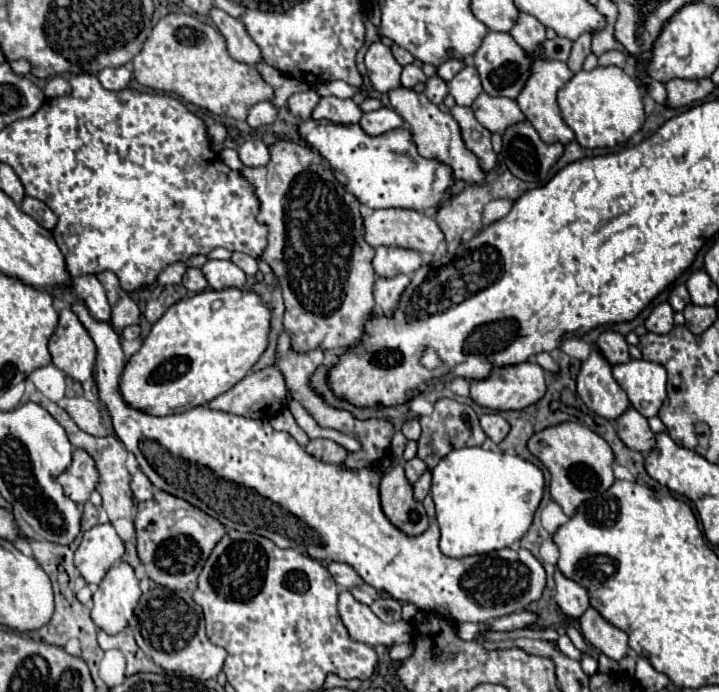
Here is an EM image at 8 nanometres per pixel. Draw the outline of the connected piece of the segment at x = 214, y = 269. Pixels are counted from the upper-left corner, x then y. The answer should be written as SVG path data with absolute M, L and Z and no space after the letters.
M209 260L203 266L203 274L213 290L245 288L247 284L247 274L231 260Z

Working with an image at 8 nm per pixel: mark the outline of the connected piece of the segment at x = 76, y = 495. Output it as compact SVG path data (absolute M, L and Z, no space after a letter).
M75 450L71 468L65 470L57 478L57 482L61 482L61 486L65 488L65 496L75 500L79 506L83 506L91 490L95 490L97 486L97 470L93 458L83 450Z

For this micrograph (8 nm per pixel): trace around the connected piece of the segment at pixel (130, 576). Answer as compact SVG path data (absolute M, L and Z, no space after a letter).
M117 562L101 580L93 594L91 620L109 636L127 628L129 618L141 598L139 580L127 562Z

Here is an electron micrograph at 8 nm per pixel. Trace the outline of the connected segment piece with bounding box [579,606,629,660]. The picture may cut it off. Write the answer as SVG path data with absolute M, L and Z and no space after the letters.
M593 606L585 610L585 614L579 618L581 632L585 640L595 646L599 652L613 660L621 660L627 654L627 634L607 622Z

